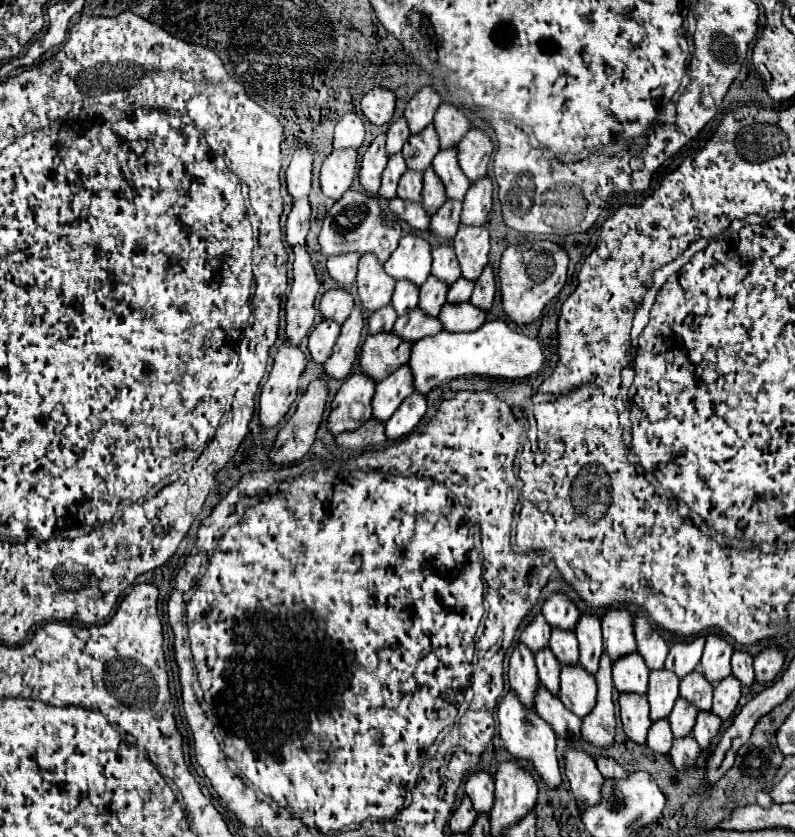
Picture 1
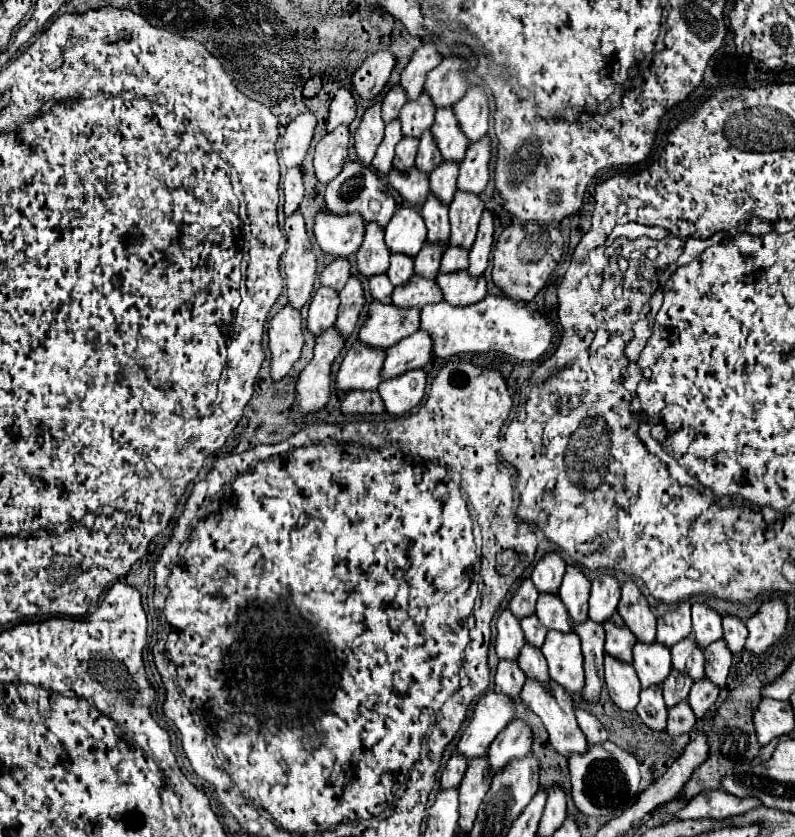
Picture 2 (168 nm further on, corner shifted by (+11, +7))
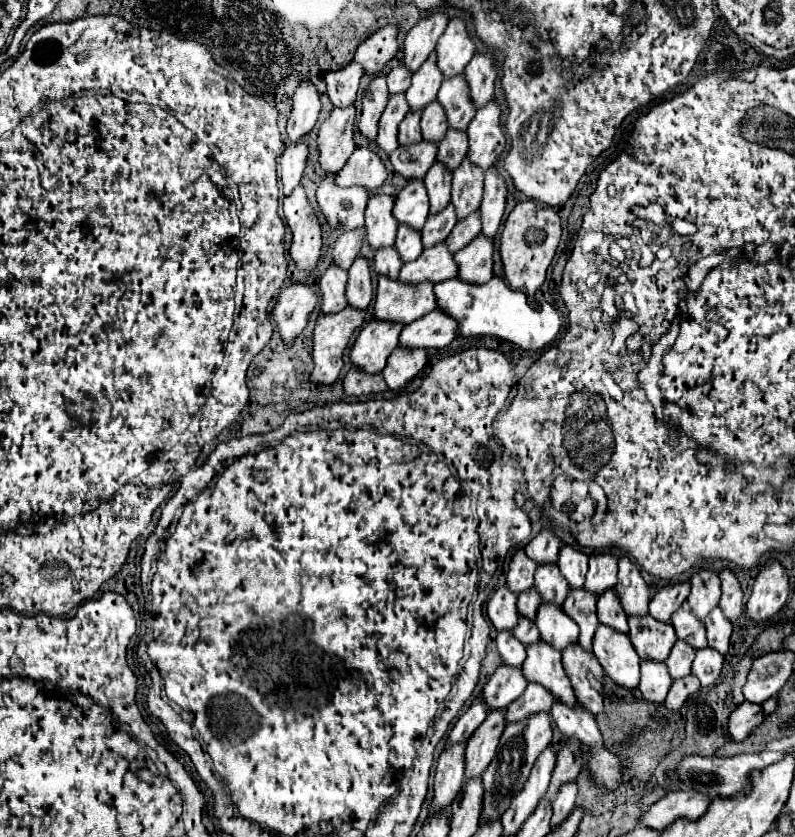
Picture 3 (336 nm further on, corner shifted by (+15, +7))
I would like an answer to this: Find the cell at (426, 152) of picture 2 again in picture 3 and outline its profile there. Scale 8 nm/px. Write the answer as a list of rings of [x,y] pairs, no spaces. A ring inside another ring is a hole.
[[[437,100],[431,102],[429,106],[425,106],[423,118],[421,118],[423,138],[429,138],[433,142],[441,142],[447,128],[449,128],[449,124],[447,124],[447,114],[445,114],[443,106]]]

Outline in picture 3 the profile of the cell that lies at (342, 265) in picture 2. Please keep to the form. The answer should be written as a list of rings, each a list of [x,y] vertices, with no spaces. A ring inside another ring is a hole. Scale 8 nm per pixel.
[[[355,228],[339,236],[335,250],[333,250],[333,262],[337,262],[341,268],[349,270],[353,260],[357,258],[361,244],[365,240],[365,228]]]

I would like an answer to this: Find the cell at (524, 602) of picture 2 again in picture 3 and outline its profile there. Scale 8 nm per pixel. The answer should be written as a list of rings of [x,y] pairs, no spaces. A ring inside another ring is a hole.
[[[517,550],[511,558],[509,570],[507,570],[507,586],[519,594],[521,590],[527,590],[529,586],[533,586],[533,574],[535,574],[537,562],[531,560],[525,550]]]

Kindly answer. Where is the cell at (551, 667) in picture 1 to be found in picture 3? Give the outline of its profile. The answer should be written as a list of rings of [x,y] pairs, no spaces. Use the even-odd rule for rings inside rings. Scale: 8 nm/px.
[[[531,586],[529,590],[523,590],[523,592],[519,594],[519,602],[517,602],[519,614],[525,614],[527,618],[535,618],[539,604],[541,604],[541,596],[539,596],[539,592],[535,590],[535,586]]]

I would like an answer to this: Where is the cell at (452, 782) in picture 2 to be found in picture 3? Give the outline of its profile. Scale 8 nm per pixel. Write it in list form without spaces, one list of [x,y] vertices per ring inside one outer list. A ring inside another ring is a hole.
[[[479,694],[473,704],[467,708],[467,712],[457,720],[455,728],[451,730],[449,734],[449,740],[447,744],[457,744],[457,742],[467,742],[469,736],[481,726],[481,722],[487,718],[487,712],[489,712],[489,706],[483,702],[483,694]]]

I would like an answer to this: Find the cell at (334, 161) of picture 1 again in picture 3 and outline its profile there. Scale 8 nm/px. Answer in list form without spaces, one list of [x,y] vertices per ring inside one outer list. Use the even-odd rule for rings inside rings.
[[[355,106],[333,108],[329,118],[319,128],[319,162],[327,174],[335,174],[349,160],[355,150],[353,142],[353,122]]]

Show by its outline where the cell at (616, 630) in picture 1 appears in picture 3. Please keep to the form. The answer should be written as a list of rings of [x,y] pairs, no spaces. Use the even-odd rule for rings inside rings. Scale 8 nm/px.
[[[591,554],[589,556],[589,570],[585,576],[585,588],[593,590],[595,594],[613,588],[617,582],[617,558],[611,554]]]

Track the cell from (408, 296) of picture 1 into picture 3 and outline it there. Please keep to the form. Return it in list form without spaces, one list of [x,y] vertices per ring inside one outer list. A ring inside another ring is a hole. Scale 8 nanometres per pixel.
[[[399,224],[399,232],[397,232],[397,240],[395,246],[403,258],[403,262],[411,262],[417,256],[421,256],[423,244],[421,244],[421,232],[413,230],[413,226],[407,224]]]

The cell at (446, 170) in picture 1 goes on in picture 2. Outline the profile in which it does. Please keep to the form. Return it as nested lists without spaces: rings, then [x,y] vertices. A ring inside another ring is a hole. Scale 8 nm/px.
[[[437,110],[435,122],[431,126],[431,134],[445,162],[461,162],[467,152],[465,136],[457,130],[457,120],[451,110]]]

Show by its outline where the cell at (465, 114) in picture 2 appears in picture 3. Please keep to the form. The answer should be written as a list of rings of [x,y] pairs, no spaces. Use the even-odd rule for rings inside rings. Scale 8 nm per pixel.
[[[493,52],[475,54],[465,68],[465,76],[475,108],[485,106],[485,102],[493,98],[497,78],[497,56]]]

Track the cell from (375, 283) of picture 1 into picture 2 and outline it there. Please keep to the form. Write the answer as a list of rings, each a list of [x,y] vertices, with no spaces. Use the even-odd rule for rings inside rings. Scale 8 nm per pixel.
[[[373,224],[367,226],[365,230],[365,238],[363,244],[357,250],[357,270],[363,278],[373,278],[379,274],[385,274],[389,268],[389,250],[385,250],[385,242],[383,242],[383,230]]]

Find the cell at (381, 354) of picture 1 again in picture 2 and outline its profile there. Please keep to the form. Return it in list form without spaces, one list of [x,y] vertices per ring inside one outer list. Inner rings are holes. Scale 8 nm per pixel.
[[[371,302],[365,324],[359,330],[359,342],[377,350],[387,350],[417,332],[417,322],[419,310],[397,310],[397,306],[391,304],[381,306]]]

